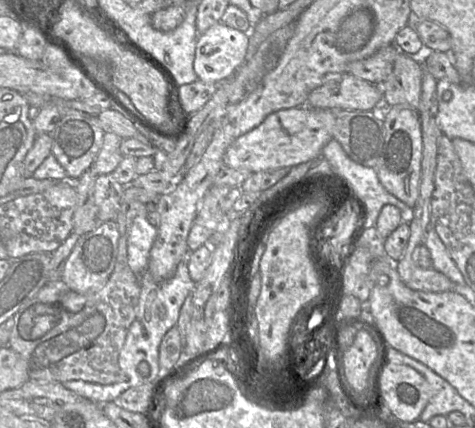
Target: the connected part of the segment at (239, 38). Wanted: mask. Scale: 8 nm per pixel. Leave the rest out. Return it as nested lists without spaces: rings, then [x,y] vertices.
[[[221,21],[197,39],[193,69],[199,80],[220,84],[245,62],[249,37]]]

